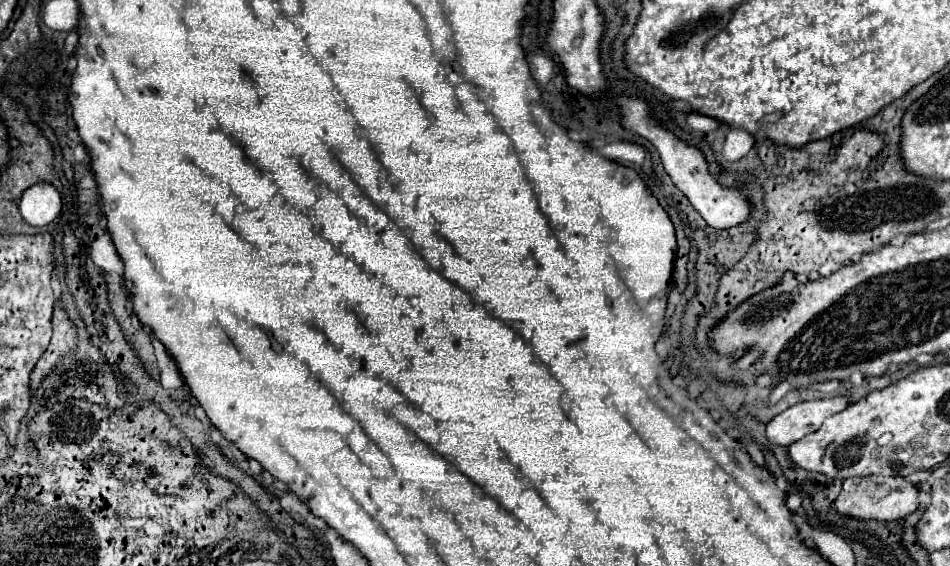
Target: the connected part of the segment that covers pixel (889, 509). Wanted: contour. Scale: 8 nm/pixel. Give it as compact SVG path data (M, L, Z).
M870 475L870 477L850 477L844 481L842 493L834 503L836 511L860 517L860 519L878 519L878 521L896 521L904 519L920 507L920 491L918 485L908 483L902 477L884 477L884 475Z

